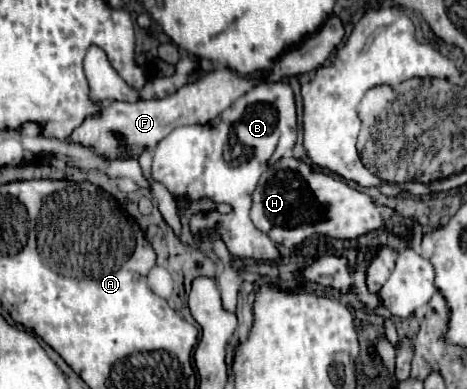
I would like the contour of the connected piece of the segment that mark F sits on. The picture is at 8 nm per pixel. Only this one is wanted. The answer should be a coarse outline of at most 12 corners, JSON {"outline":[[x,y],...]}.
{"outline":[[216,68],[162,100],[106,102],[70,142],[138,158],[258,80]]}

